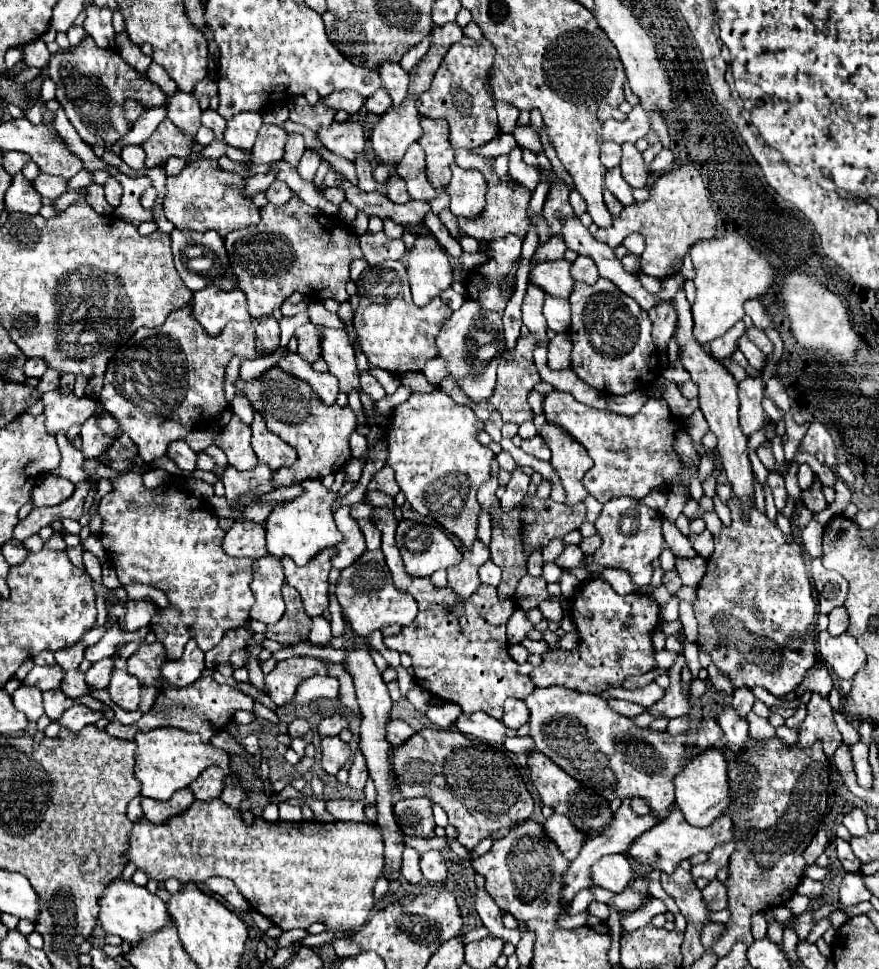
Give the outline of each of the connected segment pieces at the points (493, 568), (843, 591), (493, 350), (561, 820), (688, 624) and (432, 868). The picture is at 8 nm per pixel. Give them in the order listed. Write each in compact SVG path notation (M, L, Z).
M488 560L488 562L478 570L478 576L480 576L482 584L488 584L488 586L498 586L498 584L500 584L500 570L498 570L498 566L496 566L492 560Z
M820 558L812 560L812 580L818 592L818 606L822 614L828 614L832 608L842 606L848 594L848 582L842 578L842 574L834 570L826 570L820 562Z
M464 300L460 310L456 310L442 326L436 338L440 356L446 360L450 376L460 384L472 402L482 402L492 396L496 384L498 356L504 352L504 330L502 316L490 310L482 310L478 302Z
M552 814L550 818L546 818L544 822L544 830L546 834L558 844L560 852L568 858L574 860L578 856L578 850L582 848L584 840L586 840L586 832L578 830L572 826L570 818L562 816L562 814Z
M680 602L680 620L682 620L682 626L684 626L684 634L690 642L696 642L696 636L698 636L698 622L694 618L694 612L692 612L692 604L690 602Z
M428 850L420 856L420 866L422 866L422 874L426 880L430 882L444 882L448 876L448 868L446 868L446 860L440 852L436 850Z

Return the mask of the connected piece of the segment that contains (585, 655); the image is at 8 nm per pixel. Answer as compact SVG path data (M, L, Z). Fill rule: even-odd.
M600 576L584 580L570 598L570 612L578 632L578 646L568 652L570 666L564 666L564 650L548 650L542 664L530 672L530 680L538 688L568 686L580 692L600 694L608 688L622 688L628 676L646 674L656 668L652 632L660 620L660 608L652 596L630 594L620 596ZM608 634L614 638L598 638Z

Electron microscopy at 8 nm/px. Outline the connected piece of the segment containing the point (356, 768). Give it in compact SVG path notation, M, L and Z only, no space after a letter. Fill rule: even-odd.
M356 752L354 762L352 762L352 766L350 766L348 786L350 786L350 788L354 788L354 790L364 790L366 780L368 780L368 770L366 770L364 756L362 756L362 752Z

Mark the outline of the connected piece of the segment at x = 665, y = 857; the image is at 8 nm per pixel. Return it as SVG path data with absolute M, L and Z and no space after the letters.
M674 808L666 818L662 818L654 828L650 828L646 834L638 836L634 844L628 850L628 856L632 856L638 864L648 866L650 870L672 874L676 866L682 860L688 860L692 854L698 852L710 852L716 844L726 844L732 840L732 820L728 816L720 816L714 824L706 828L694 828L684 820L684 814Z

